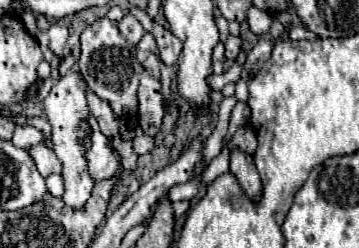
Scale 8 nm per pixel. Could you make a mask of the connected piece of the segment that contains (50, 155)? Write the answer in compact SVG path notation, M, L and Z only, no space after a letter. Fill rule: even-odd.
M47 146L31 148L31 156L33 156L33 160L43 176L49 176L51 172L57 172L57 174L61 172L61 162L57 160L55 152L49 150Z

